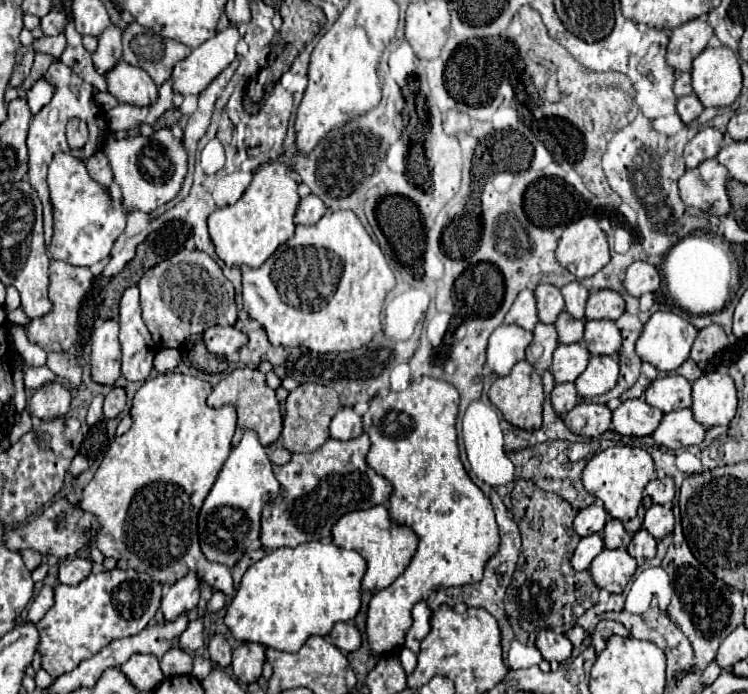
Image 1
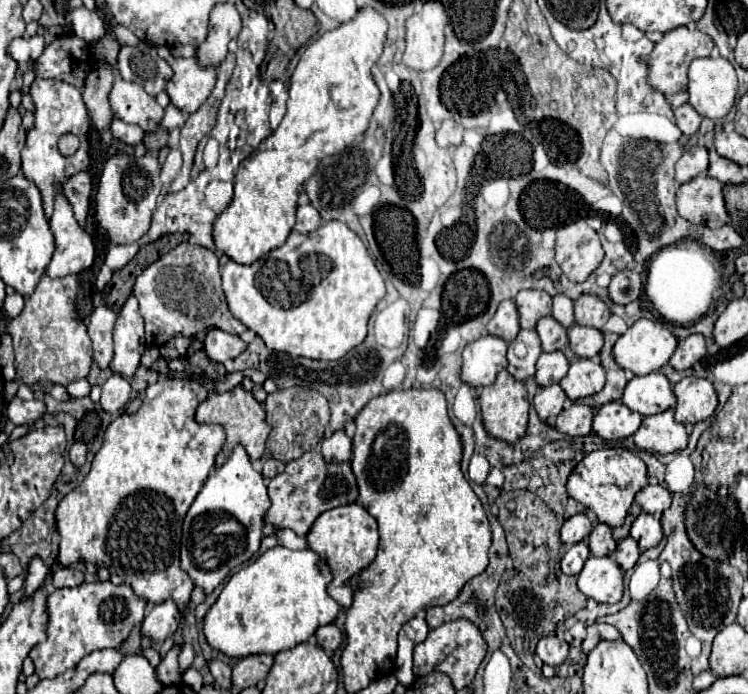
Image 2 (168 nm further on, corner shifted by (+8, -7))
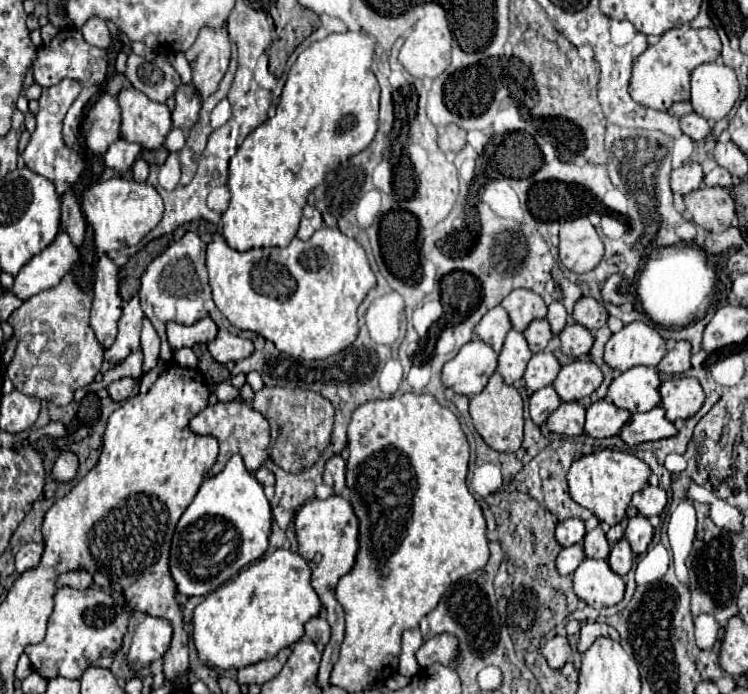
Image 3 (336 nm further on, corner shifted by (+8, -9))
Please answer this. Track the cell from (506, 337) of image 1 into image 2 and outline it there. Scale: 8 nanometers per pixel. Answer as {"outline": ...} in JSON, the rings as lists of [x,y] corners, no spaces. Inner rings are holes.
{"outline":[[[483,335],[481,339],[469,343],[463,349],[461,381],[481,389],[491,385],[501,369],[507,367],[507,343],[493,335]]]}

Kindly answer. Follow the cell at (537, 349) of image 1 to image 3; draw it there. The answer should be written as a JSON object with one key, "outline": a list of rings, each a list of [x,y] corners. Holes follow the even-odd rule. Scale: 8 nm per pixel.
{"outline":[[[515,329],[509,331],[505,345],[499,353],[499,373],[503,375],[507,385],[513,385],[515,381],[523,379],[527,363],[531,357],[533,357],[533,353],[529,349],[525,335],[515,331]]]}

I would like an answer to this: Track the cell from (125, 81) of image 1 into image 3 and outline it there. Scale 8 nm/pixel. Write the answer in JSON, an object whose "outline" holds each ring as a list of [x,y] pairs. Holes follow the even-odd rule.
{"outline":[[[123,89],[117,97],[123,123],[121,137],[135,141],[145,149],[159,149],[171,129],[171,113],[167,105],[151,101],[139,89]]]}

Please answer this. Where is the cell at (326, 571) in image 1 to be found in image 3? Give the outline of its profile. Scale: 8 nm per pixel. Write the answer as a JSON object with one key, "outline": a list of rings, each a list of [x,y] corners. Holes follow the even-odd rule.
{"outline":[[[277,549],[241,569],[231,581],[215,589],[193,613],[193,643],[199,659],[217,669],[239,669],[293,645],[305,633],[305,623],[323,611],[323,603],[311,587],[307,561],[291,551]]]}

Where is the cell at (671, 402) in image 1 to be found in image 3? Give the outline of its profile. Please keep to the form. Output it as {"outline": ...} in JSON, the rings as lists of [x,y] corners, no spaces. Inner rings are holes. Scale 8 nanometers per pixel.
{"outline":[[[635,367],[613,379],[607,399],[611,399],[617,407],[635,411],[651,411],[661,405],[661,379],[655,367]]]}

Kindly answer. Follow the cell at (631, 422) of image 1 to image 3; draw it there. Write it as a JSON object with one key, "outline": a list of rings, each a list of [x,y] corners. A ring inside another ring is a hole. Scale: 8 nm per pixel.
{"outline":[[[603,399],[587,407],[585,433],[595,439],[605,439],[621,433],[621,427],[631,419],[627,409],[615,407],[611,401]]]}

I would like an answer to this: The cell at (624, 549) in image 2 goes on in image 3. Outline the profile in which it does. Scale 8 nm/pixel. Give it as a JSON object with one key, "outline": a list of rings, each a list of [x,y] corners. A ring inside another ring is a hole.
{"outline":[[[621,539],[613,549],[611,549],[611,555],[609,555],[609,567],[617,573],[617,575],[627,575],[633,567],[633,551],[631,551],[631,545],[627,539]]]}

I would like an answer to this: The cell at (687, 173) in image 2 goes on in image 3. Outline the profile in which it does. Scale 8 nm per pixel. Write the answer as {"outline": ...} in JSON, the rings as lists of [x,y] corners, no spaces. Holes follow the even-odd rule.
{"outline":[[[697,161],[683,163],[671,173],[671,189],[681,195],[687,195],[699,189],[701,181],[703,181],[703,167]]]}

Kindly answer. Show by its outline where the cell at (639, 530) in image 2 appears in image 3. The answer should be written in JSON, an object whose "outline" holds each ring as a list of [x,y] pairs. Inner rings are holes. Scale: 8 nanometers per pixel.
{"outline":[[[635,515],[633,519],[629,519],[629,525],[625,529],[625,537],[631,543],[631,549],[635,555],[645,553],[645,549],[649,547],[651,539],[653,539],[653,527],[651,527],[649,519],[643,515]]]}

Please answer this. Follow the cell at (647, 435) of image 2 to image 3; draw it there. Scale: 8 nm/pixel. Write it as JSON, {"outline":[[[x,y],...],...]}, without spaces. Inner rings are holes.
{"outline":[[[655,407],[647,413],[633,413],[631,421],[619,433],[619,437],[627,445],[639,445],[645,441],[669,439],[675,435],[677,435],[677,429],[671,421],[667,421],[663,407]]]}

